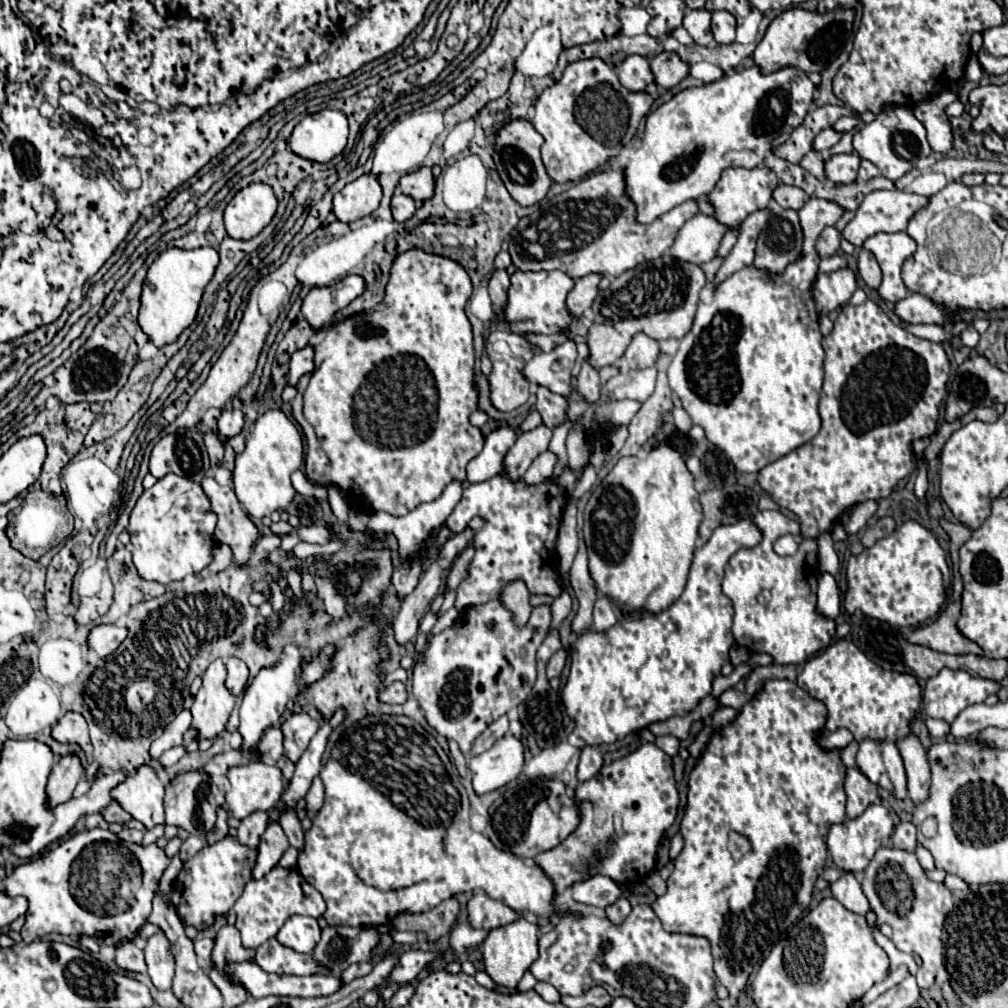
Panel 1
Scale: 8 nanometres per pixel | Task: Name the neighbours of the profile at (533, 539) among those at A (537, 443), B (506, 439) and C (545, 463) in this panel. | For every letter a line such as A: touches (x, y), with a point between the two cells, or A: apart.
A: touches (510, 479)
B: touches (484, 480)
C: touches (536, 483)

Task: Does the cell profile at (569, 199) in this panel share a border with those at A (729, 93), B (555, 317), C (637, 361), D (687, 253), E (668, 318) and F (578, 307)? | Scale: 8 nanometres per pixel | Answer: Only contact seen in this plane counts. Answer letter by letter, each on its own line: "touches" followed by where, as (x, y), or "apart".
A: touches (635, 208)
B: touches (548, 270)
C: apart
D: touches (678, 231)
E: touches (637, 266)
F: touches (590, 274)

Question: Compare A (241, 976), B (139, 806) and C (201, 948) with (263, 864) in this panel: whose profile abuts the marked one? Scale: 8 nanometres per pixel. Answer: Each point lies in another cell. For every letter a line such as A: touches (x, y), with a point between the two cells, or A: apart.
A: apart
B: apart
C: apart

